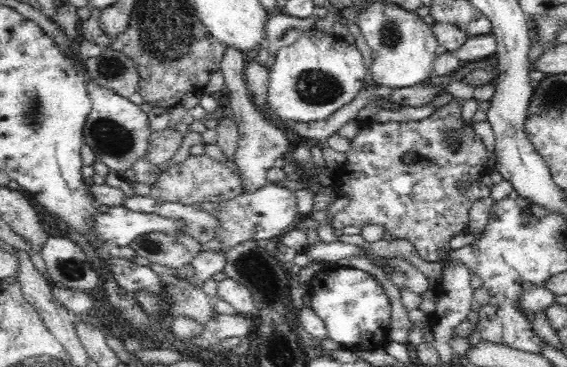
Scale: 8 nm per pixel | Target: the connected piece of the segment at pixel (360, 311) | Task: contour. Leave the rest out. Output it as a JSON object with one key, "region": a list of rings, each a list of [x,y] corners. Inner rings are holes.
{"region":[[[342,263],[332,268],[322,269],[308,285],[308,294],[311,308],[325,323],[327,337],[332,341],[341,343],[348,350],[354,351],[374,351],[378,347],[384,347],[386,341],[388,341],[391,324],[391,303],[385,288],[370,273]]]}

